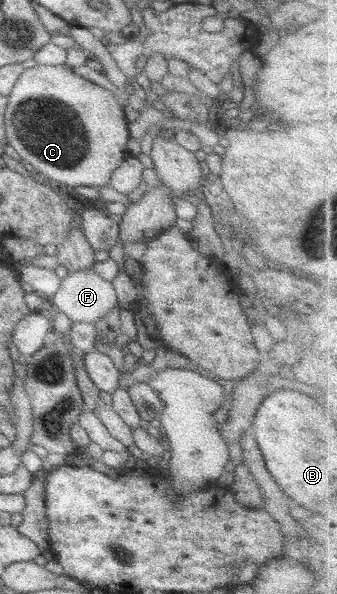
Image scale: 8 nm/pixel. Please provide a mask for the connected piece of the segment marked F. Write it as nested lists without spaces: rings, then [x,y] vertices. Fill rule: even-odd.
[[[77,270],[60,280],[60,287],[47,299],[49,310],[67,314],[72,322],[93,323],[117,303],[113,284],[93,272]]]

